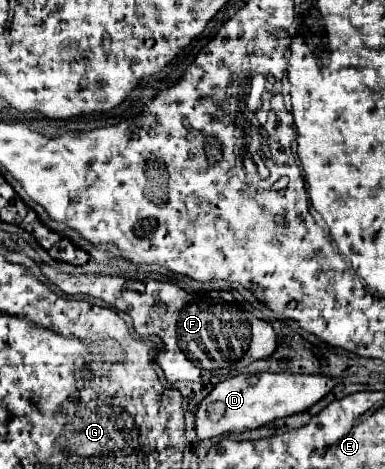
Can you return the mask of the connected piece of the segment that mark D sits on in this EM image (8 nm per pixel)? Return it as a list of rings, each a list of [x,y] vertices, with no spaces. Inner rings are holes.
[[[261,372],[239,374],[235,378],[219,382],[213,392],[199,404],[195,416],[195,430],[199,440],[215,438],[229,432],[245,432],[259,428],[277,418],[287,418],[311,408],[323,396],[327,396],[339,378],[323,374],[291,374],[291,372]]]

